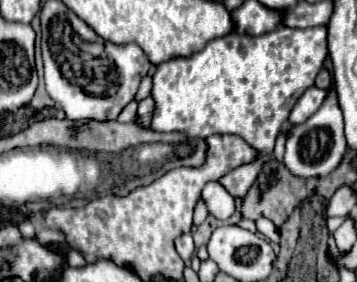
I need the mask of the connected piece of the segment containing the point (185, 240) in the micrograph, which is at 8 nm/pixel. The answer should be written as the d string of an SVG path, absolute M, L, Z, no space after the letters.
M181 235L181 237L177 237L177 239L175 239L175 249L177 249L177 253L179 253L185 261L189 261L191 255L193 255L193 251L195 251L191 235Z

